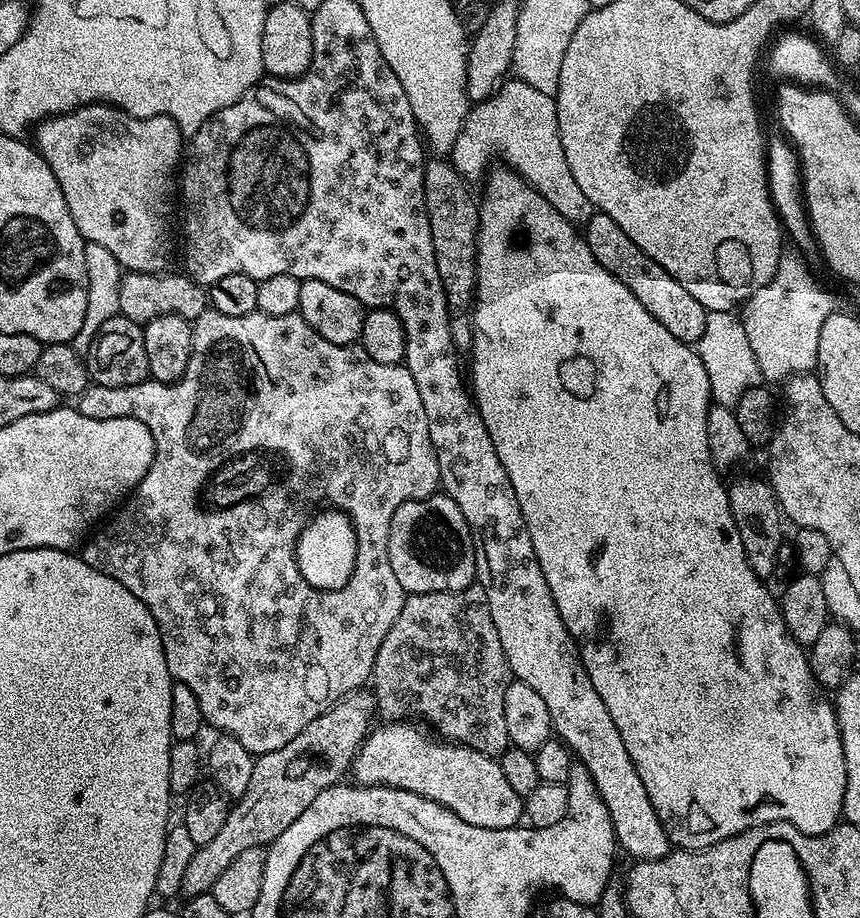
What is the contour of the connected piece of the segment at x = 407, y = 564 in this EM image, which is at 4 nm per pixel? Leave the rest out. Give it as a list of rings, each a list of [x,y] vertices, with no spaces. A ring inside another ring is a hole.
[[[433,494],[421,500],[407,500],[402,502],[402,506],[398,506],[398,510],[394,510],[394,518],[390,522],[388,553],[390,554],[390,566],[394,566],[394,574],[398,577],[398,582],[403,586],[405,593],[408,594],[414,592],[461,592],[463,588],[473,587],[476,580],[476,547],[472,541],[472,531],[470,526],[466,526],[466,518],[462,518],[462,510],[458,510],[456,503],[443,494]]]

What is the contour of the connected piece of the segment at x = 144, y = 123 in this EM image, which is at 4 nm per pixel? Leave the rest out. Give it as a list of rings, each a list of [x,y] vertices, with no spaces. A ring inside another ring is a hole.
[[[83,104],[81,108],[75,108],[72,112],[63,112],[61,116],[49,116],[47,120],[39,121],[35,125],[35,132],[34,147],[40,157],[48,163],[50,170],[54,170],[54,178],[58,178],[58,186],[62,186],[62,198],[66,198],[66,206],[70,206],[70,218],[74,218],[74,226],[78,226],[80,235],[85,241],[98,246],[106,246],[106,250],[110,250],[110,254],[114,254],[114,258],[120,263],[121,269],[129,272],[165,271],[169,267],[168,215],[172,212],[172,196],[174,200],[174,193],[178,188],[178,169],[181,167],[182,153],[186,148],[186,137],[174,122],[174,118],[169,116],[138,118],[110,104]]]

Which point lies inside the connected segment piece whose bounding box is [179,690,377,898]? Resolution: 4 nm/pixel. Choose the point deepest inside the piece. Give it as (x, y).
(285, 781)

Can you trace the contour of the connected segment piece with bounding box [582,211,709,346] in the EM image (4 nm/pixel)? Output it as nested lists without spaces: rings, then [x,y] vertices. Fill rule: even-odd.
[[[595,211],[588,223],[583,225],[582,235],[590,246],[590,254],[594,254],[594,258],[598,258],[598,262],[602,262],[602,266],[610,270],[610,274],[614,274],[614,278],[618,278],[618,282],[622,282],[622,286],[638,298],[638,302],[642,302],[642,306],[646,306],[646,310],[650,310],[650,314],[654,314],[654,318],[658,318],[658,322],[674,334],[674,338],[693,346],[699,345],[702,330],[706,330],[708,309],[698,302],[698,298],[694,298],[694,294],[690,294],[690,290],[686,290],[686,286],[682,286],[682,282],[678,282],[678,278],[666,274],[654,258],[634,246],[630,234],[626,234],[626,230],[622,230],[610,214]]]

